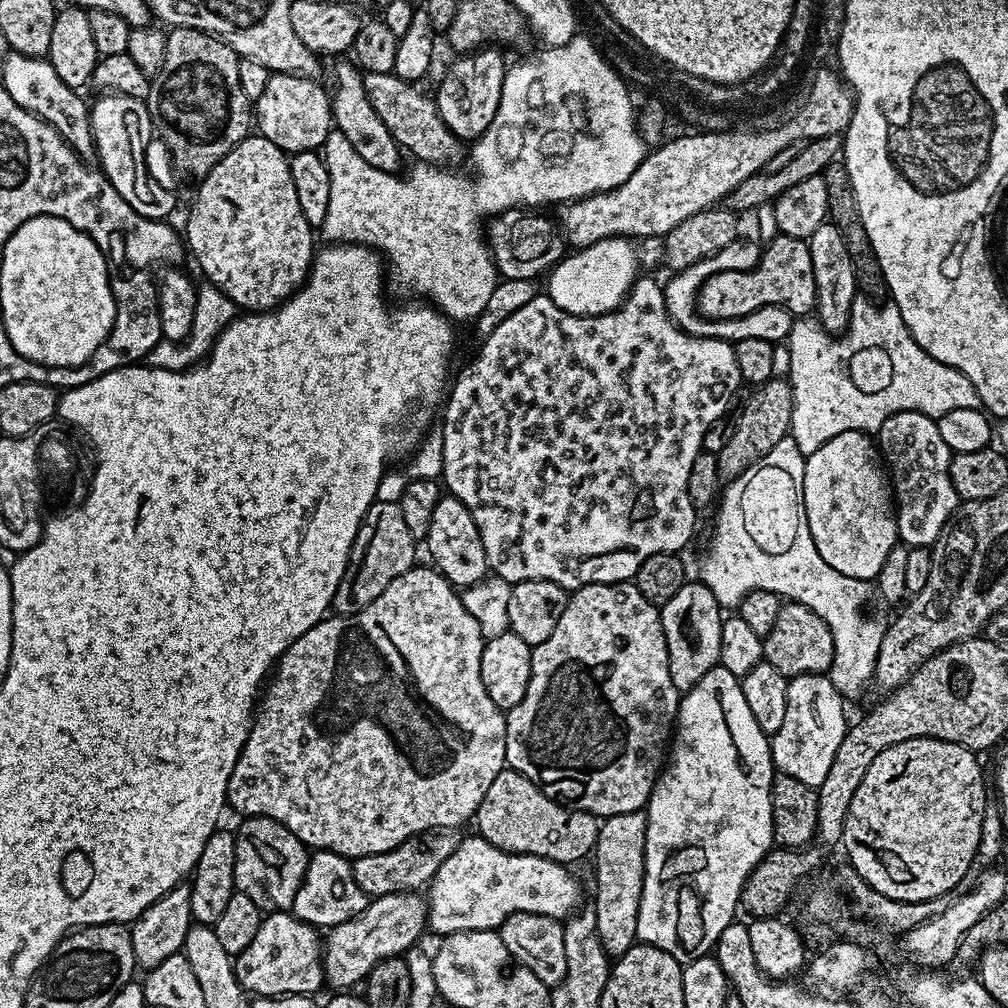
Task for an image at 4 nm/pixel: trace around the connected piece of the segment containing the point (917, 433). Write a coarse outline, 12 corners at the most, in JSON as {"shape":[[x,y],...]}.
{"shape":[[921,412],[882,422],[899,543],[935,544],[961,503]]}

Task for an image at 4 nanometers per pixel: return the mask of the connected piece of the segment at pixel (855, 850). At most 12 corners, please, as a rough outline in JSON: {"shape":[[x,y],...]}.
{"shape":[[898,742],[844,819],[878,894],[947,897],[990,803],[977,753]]}

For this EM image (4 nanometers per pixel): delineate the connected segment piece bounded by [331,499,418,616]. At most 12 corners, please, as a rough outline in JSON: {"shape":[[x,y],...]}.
{"shape":[[399,503],[358,526],[331,611],[366,610],[417,563]]}

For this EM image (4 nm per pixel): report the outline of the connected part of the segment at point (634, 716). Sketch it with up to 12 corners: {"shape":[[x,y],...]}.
{"shape":[[632,582],[569,595],[506,712],[505,765],[641,811],[681,693]]}

